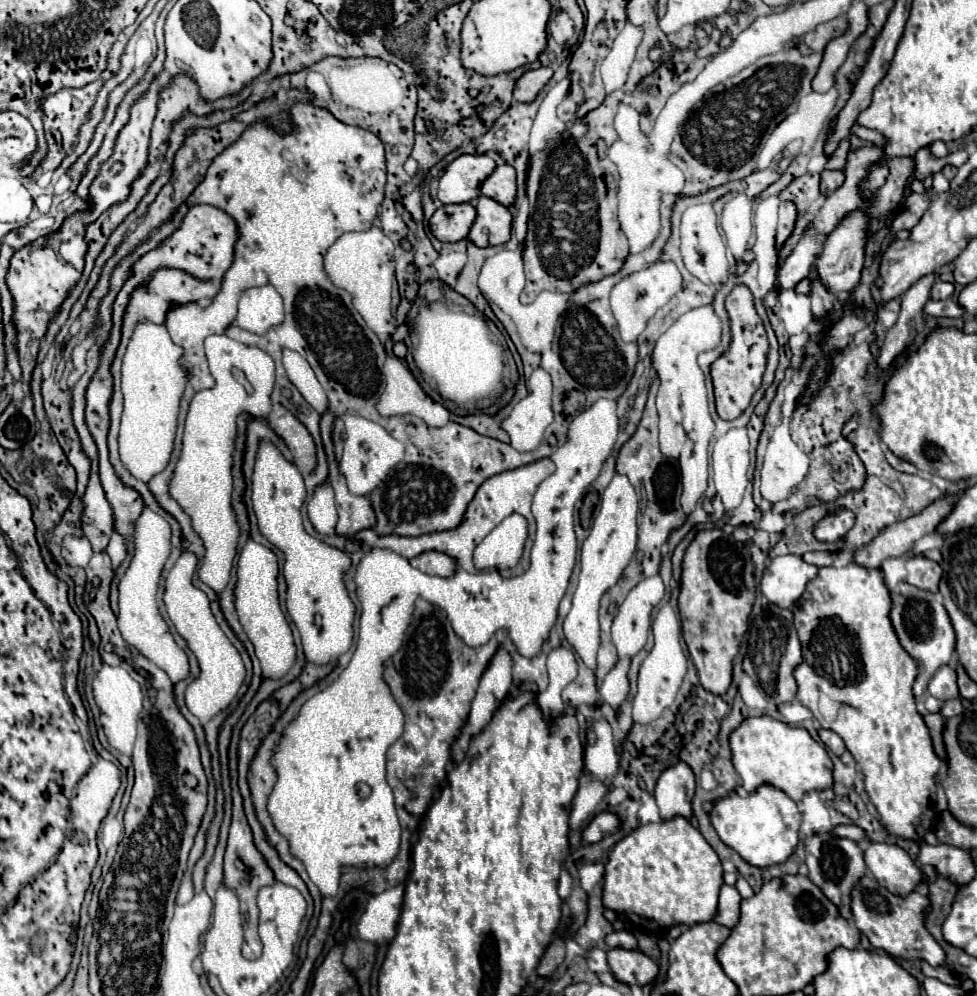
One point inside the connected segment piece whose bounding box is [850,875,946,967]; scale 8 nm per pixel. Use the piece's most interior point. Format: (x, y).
(893, 923)

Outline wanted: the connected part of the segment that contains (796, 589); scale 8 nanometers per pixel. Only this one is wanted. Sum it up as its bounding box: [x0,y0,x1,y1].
[760,555,818,607]

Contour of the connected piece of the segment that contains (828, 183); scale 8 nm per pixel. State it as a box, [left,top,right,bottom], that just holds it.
[822,171,846,195]

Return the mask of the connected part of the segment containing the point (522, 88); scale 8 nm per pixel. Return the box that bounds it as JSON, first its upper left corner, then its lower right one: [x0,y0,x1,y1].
[514,67,552,101]

